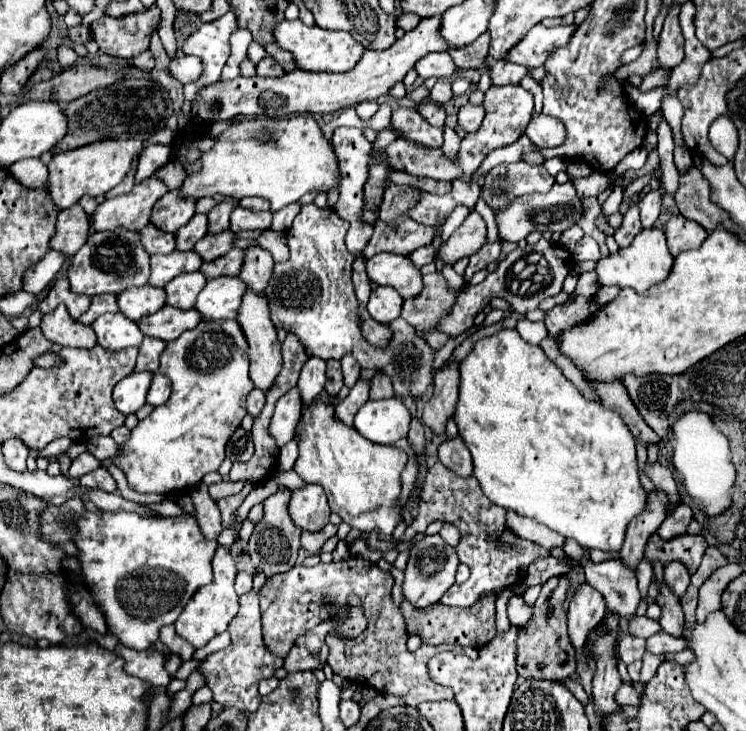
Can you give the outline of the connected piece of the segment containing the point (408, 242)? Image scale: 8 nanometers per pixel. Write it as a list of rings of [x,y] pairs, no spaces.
[[[378,219],[374,225],[374,235],[364,249],[364,255],[372,257],[380,251],[408,255],[418,247],[430,245],[434,241],[434,235],[436,235],[434,227],[420,225],[412,219],[396,221],[396,229],[390,229],[384,221]]]

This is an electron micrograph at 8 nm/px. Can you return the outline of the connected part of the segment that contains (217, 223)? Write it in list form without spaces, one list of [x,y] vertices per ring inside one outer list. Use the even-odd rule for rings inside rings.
[[[224,197],[224,201],[220,201],[210,213],[208,213],[208,221],[210,221],[210,233],[220,233],[226,231],[230,227],[230,215],[232,211],[238,207],[238,199],[234,197]]]

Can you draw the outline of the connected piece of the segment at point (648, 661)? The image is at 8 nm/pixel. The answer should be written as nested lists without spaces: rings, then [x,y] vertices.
[[[648,651],[644,653],[644,657],[642,657],[642,671],[640,671],[640,677],[642,677],[644,683],[654,677],[654,673],[656,673],[656,669],[658,669],[658,665],[662,661],[666,661],[666,653],[660,653],[660,655],[654,655],[654,653],[648,653]]]

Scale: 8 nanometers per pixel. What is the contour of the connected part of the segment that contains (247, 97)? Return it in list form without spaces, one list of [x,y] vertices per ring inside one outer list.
[[[442,15],[422,19],[414,31],[406,33],[402,39],[396,39],[396,43],[390,49],[382,49],[382,51],[366,49],[366,53],[362,55],[362,61],[358,61],[358,65],[346,73],[316,73],[316,71],[296,69],[292,73],[286,73],[280,79],[256,75],[252,79],[238,77],[234,81],[218,81],[200,91],[192,107],[192,115],[210,117],[210,121],[214,121],[214,113],[210,113],[210,105],[214,101],[222,101],[222,113],[218,113],[216,121],[224,121],[224,119],[232,119],[240,115],[244,117],[288,117],[288,115],[302,115],[302,113],[308,113],[308,115],[336,113],[350,105],[358,105],[362,101],[376,101],[388,95],[388,91],[398,81],[402,81],[410,69],[414,69],[416,61],[432,51],[450,53],[460,69],[486,67],[486,57],[488,57],[488,47],[490,47],[488,31],[482,33],[470,45],[450,47],[440,33],[440,23],[442,23]]]

